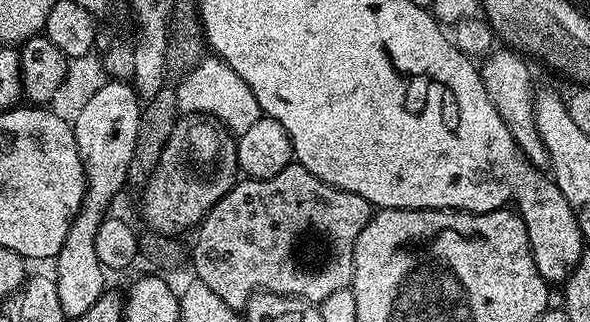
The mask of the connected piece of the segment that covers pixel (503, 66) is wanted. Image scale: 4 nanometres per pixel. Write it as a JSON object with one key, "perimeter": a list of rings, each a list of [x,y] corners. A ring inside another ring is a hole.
{"perimeter":[[[495,47],[486,57],[482,58],[478,71],[485,83],[485,91],[493,107],[497,107],[497,115],[505,119],[505,127],[509,127],[513,139],[519,144],[520,151],[535,168],[547,171],[551,168],[551,160],[549,151],[535,126],[536,90],[531,89],[531,69],[526,64],[530,65],[514,49]]]}

